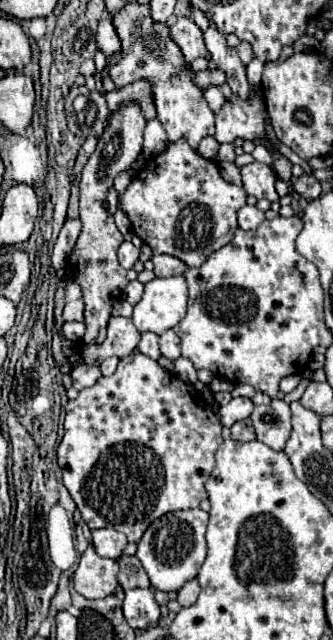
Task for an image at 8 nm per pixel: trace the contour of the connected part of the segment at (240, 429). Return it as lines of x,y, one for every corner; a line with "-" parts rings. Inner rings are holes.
251,419
237,421
237,425
231,427
231,439
235,439
235,441
253,441
255,439
255,429
251,425

